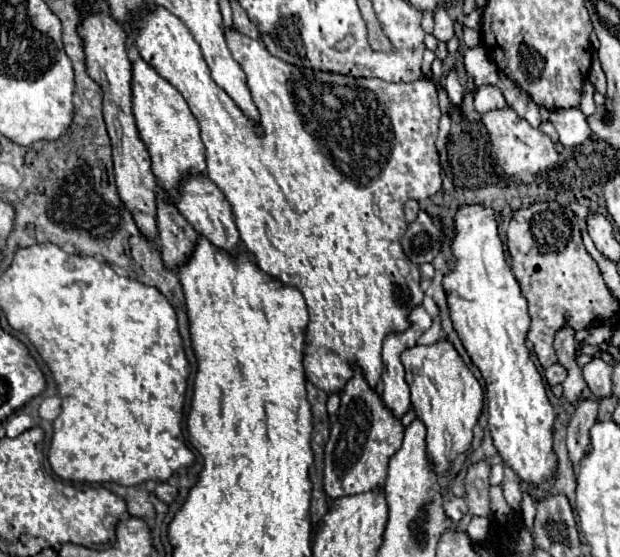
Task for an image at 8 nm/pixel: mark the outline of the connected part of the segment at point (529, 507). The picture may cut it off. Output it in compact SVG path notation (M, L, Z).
M525 490L522 492L521 520L528 530L532 530L532 520L536 515L535 501L532 494Z

